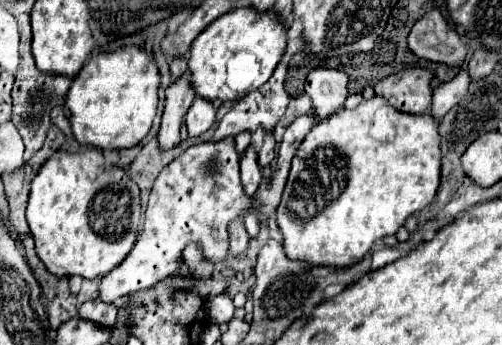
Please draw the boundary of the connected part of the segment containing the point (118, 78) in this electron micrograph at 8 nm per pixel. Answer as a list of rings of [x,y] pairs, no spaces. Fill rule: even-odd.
[[[129,44],[113,52],[93,54],[65,96],[65,116],[79,144],[97,148],[131,148],[139,144],[155,118],[161,74],[155,56],[143,46]]]

